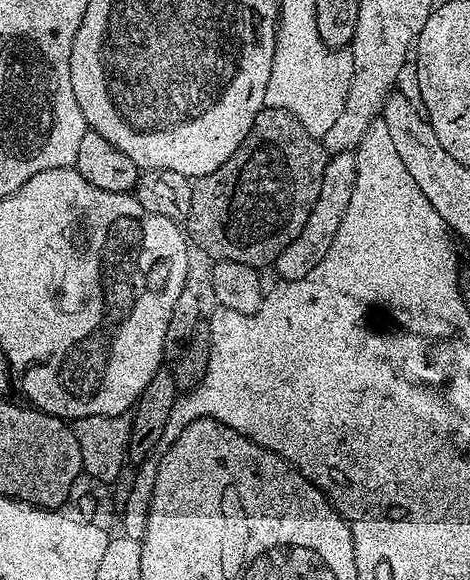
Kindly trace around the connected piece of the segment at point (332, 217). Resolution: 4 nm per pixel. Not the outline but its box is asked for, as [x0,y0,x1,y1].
[272,152,355,281]

